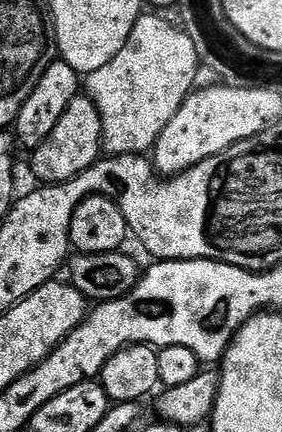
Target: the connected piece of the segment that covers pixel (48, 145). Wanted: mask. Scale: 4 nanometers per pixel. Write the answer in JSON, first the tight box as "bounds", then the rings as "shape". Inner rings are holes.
{"bounds":[30,95,103,185],"shape":[[[86,95],[77,96],[73,99],[73,103],[69,103],[65,115],[61,115],[61,123],[53,127],[49,139],[45,139],[45,143],[41,143],[30,154],[31,169],[35,172],[36,182],[56,185],[73,179],[100,160],[102,149],[103,128],[100,116],[97,115],[97,107]]]}

